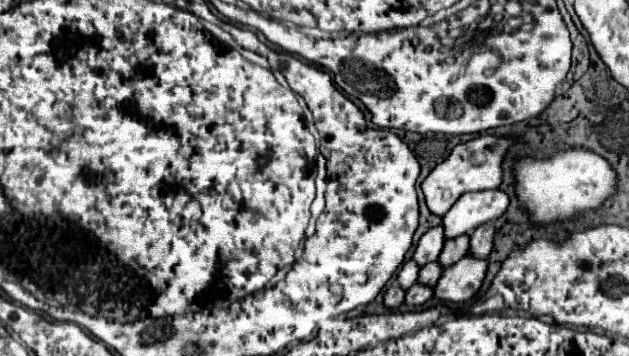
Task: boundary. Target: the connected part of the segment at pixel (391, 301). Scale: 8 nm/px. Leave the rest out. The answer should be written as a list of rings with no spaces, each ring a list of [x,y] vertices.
[[[394,284],[394,286],[390,286],[390,288],[386,290],[386,294],[384,294],[384,304],[386,304],[388,308],[398,308],[398,306],[404,302],[404,298],[406,298],[406,290],[402,290],[398,284]]]

